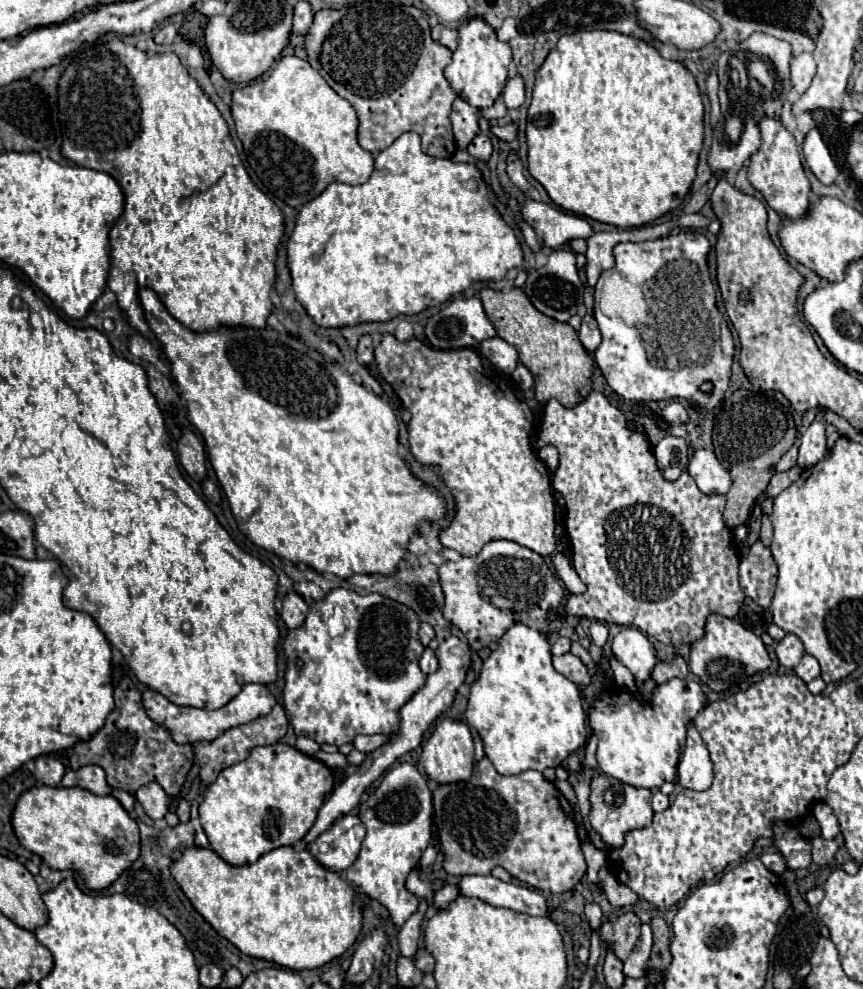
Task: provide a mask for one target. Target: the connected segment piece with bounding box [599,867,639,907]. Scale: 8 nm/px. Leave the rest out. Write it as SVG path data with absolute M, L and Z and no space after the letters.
M601 867L601 869L599 869L599 885L603 887L609 903L615 905L615 907L637 905L637 903L639 903L639 895L633 893L629 887L621 885L621 883L607 871L607 867Z

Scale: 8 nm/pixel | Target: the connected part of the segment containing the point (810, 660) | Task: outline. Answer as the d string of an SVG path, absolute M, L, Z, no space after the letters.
M803 655L801 663L795 667L795 673L805 683L811 683L815 677L819 677L819 663L817 663L817 659L813 655Z

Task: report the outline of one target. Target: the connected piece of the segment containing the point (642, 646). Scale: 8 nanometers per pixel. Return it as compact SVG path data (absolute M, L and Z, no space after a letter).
M625 627L613 637L613 655L633 673L635 681L647 681L651 677L657 655L649 639L637 627Z

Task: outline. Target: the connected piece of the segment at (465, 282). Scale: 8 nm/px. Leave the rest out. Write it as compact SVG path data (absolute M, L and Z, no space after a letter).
M403 133L401 137L397 137L393 141L391 147L383 149L375 157L375 171L367 183L347 185L347 183L333 181L331 185L327 185L327 189L319 197L311 199L309 203L305 203L301 207L297 221L295 221L295 229L287 239L287 267L291 271L293 291L295 291L297 301L307 309L309 317L317 325L321 325L321 327L349 327L349 325L359 325L359 323L367 323L367 321L391 321L397 315L417 315L423 309L441 305L449 297L465 291L473 281L499 281L499 279L503 279L503 275L509 269L521 267L523 251L521 251L521 245L519 245L513 229L495 211L495 207L491 205L491 201L487 197L487 189L481 184L484 184L484 181L475 165L453 163L451 159L429 157L421 151L421 141L419 141L417 133Z

